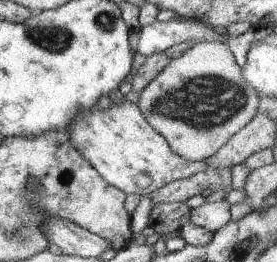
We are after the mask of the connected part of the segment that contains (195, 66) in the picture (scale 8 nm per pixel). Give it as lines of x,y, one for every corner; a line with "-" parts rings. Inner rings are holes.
197,42
179,57
173,56
138,94
138,108
145,122
153,128
177,155
187,161
203,163
224,146
257,113
259,96
249,86
229,48
223,42

